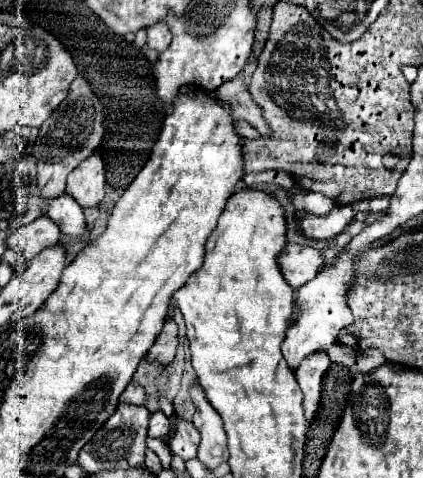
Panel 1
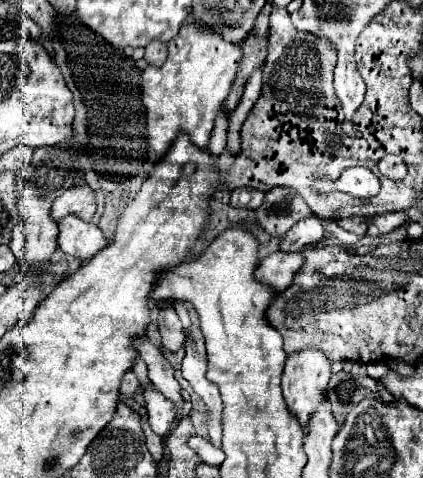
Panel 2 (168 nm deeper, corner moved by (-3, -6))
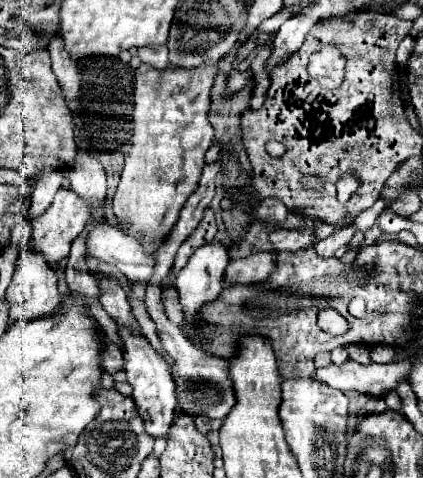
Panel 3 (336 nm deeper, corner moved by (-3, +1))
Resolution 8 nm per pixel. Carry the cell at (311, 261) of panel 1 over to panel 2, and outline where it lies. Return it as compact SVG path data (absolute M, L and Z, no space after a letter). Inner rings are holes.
M273 252L259 262L259 268L255 270L255 280L261 280L261 284L271 284L271 288L283 292L293 282L301 266L303 256L299 252Z

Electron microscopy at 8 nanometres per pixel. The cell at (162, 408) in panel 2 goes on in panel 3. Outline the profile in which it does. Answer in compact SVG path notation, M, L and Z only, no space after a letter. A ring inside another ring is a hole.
M119 329L119 335L125 343L123 355L125 355L127 381L133 387L131 397L135 401L135 407L137 407L139 415L145 421L145 429L151 437L167 435L169 425L173 421L173 411L175 411L175 405L177 405L175 381L171 377L171 371L169 371L167 363L161 359L161 355L151 347L151 343L141 333L139 333L139 337L135 337L135 333L127 333L127 329Z

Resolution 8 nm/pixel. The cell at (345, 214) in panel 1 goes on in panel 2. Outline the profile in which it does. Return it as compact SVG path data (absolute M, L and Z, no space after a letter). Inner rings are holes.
M307 218L307 220L299 220L299 224L295 224L281 240L279 250L283 252L301 252L305 246L315 244L323 238L325 230L319 222L319 218Z

